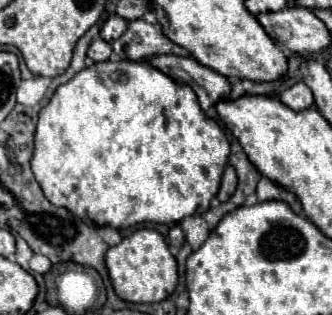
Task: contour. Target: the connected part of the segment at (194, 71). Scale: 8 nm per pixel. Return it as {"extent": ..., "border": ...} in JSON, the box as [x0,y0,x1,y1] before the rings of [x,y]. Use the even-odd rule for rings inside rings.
{"extent":[146,54,230,110],"border":[[[162,54],[148,56],[146,62],[176,80],[178,84],[188,84],[196,92],[202,110],[212,108],[220,98],[226,98],[230,94],[230,84],[222,74],[198,64],[190,56],[182,58],[174,54]]]}

